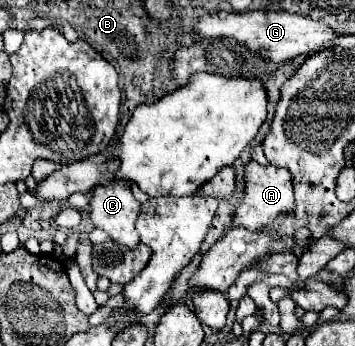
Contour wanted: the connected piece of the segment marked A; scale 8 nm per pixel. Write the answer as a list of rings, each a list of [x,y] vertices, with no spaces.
[[[251,160],[245,166],[245,196],[233,216],[233,224],[235,226],[245,226],[251,232],[265,232],[265,228],[269,228],[269,224],[273,220],[277,220],[277,216],[289,214],[295,208],[295,198],[293,198],[293,178],[289,176],[287,168],[275,168],[275,166],[259,166],[255,160]]]

